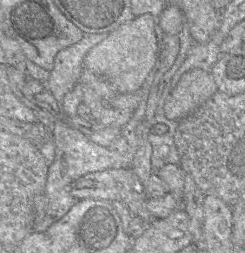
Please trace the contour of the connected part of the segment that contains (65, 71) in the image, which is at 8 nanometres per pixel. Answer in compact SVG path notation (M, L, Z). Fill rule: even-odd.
M109 33L84 34L79 42L56 54L53 69L43 86L44 90L49 91L59 104L64 95L72 91L78 82L87 52L108 35Z

